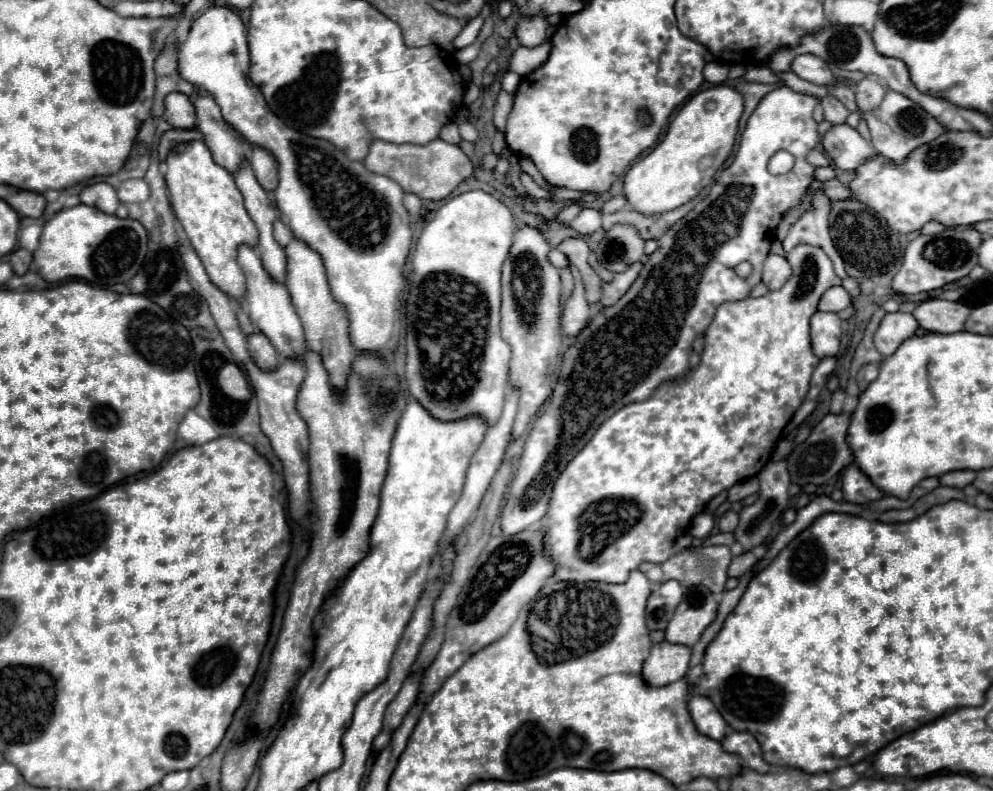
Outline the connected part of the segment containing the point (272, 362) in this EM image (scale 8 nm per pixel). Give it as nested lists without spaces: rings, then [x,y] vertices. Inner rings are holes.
[[[254,333],[248,337],[248,353],[262,371],[274,371],[280,365],[280,359],[278,359],[272,343],[268,341],[268,337],[264,337],[260,333]]]

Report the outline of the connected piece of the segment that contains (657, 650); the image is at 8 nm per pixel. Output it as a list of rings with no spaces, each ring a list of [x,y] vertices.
[[[668,641],[654,643],[648,659],[644,661],[644,679],[650,685],[662,687],[682,679],[688,671],[692,651],[684,645],[674,645]]]

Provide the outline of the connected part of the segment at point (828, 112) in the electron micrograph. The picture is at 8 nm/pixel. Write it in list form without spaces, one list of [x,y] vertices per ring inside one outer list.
[[[824,97],[822,101],[822,107],[824,107],[824,115],[826,115],[826,121],[830,121],[832,125],[840,125],[846,121],[846,117],[850,115],[850,111],[836,99],[836,97]]]

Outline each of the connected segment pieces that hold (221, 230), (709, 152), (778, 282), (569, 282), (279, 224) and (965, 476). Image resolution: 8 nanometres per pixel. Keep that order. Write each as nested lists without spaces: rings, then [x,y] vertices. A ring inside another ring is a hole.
[[[204,141],[182,143],[166,159],[166,185],[178,221],[184,227],[194,251],[200,255],[212,283],[232,299],[246,295],[244,273],[236,263],[240,245],[258,245],[258,231],[244,209],[244,197],[238,191],[234,177],[214,163]]]
[[[716,85],[692,95],[670,121],[666,137],[642,161],[636,161],[628,169],[624,177],[624,197],[630,209],[642,215],[658,215],[692,201],[730,155],[742,111],[742,95],[726,85]],[[710,101],[716,105],[712,111],[706,109]]]
[[[770,253],[764,261],[764,273],[762,273],[762,281],[768,285],[770,291],[774,289],[780,289],[792,275],[792,267],[790,263],[780,257],[780,255],[774,255]]]
[[[564,267],[560,269],[560,279],[562,279],[562,291],[566,297],[570,297],[572,289],[574,289],[574,275],[570,271],[570,267]]]
[[[278,219],[278,221],[274,223],[274,237],[276,237],[276,241],[278,241],[282,247],[286,247],[286,245],[292,241],[292,231],[288,229],[288,225],[286,225],[282,219]]]
[[[950,471],[940,477],[940,483],[946,487],[966,487],[976,479],[976,471]]]

